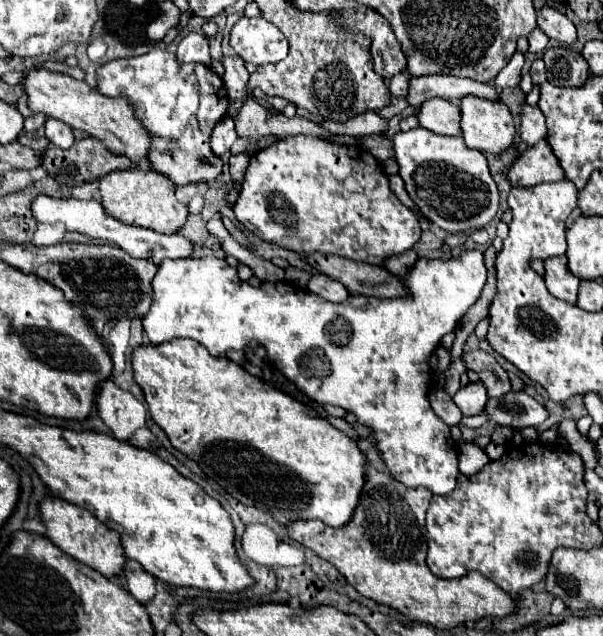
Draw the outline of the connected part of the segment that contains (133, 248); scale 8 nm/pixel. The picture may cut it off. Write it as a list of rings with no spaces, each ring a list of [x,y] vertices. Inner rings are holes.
[[[37,196],[33,202],[33,218],[41,224],[63,224],[71,232],[83,232],[91,238],[101,238],[105,242],[113,242],[121,250],[125,250],[133,258],[145,258],[153,264],[161,264],[165,258],[189,258],[193,254],[193,242],[179,234],[159,234],[149,228],[123,224],[109,216],[101,204],[101,200],[59,200],[51,196]]]

